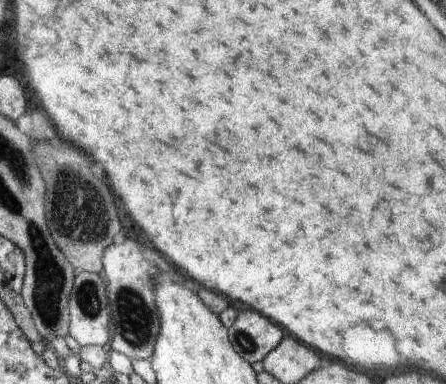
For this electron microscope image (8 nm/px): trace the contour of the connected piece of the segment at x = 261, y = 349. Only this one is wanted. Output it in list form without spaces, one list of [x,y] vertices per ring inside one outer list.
[[[250,309],[240,310],[227,332],[234,351],[250,365],[263,361],[287,336],[278,324]]]

